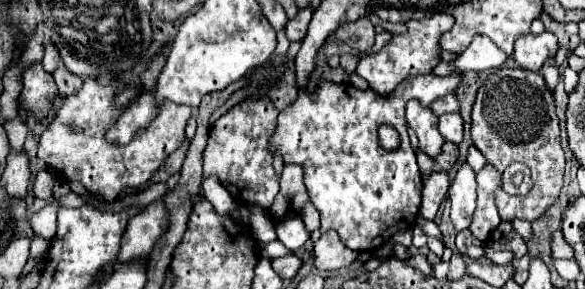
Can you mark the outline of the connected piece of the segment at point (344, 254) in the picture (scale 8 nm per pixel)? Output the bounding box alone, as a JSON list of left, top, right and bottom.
[314,232,358,272]

